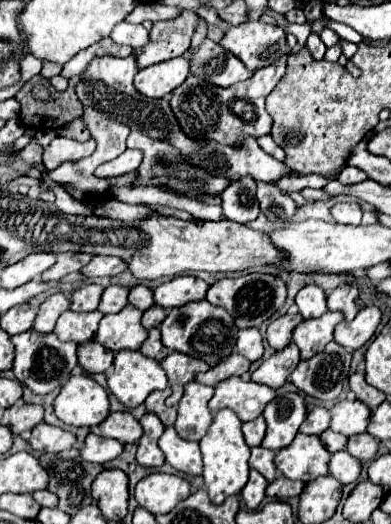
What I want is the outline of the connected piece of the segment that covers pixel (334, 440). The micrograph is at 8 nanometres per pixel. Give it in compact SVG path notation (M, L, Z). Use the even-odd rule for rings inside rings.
M326 429L326 431L320 435L320 439L322 439L324 447L326 447L330 453L336 453L336 451L344 449L344 447L346 447L346 441L348 441L348 437L344 437L344 435L340 435L340 433L332 431L332 429Z

